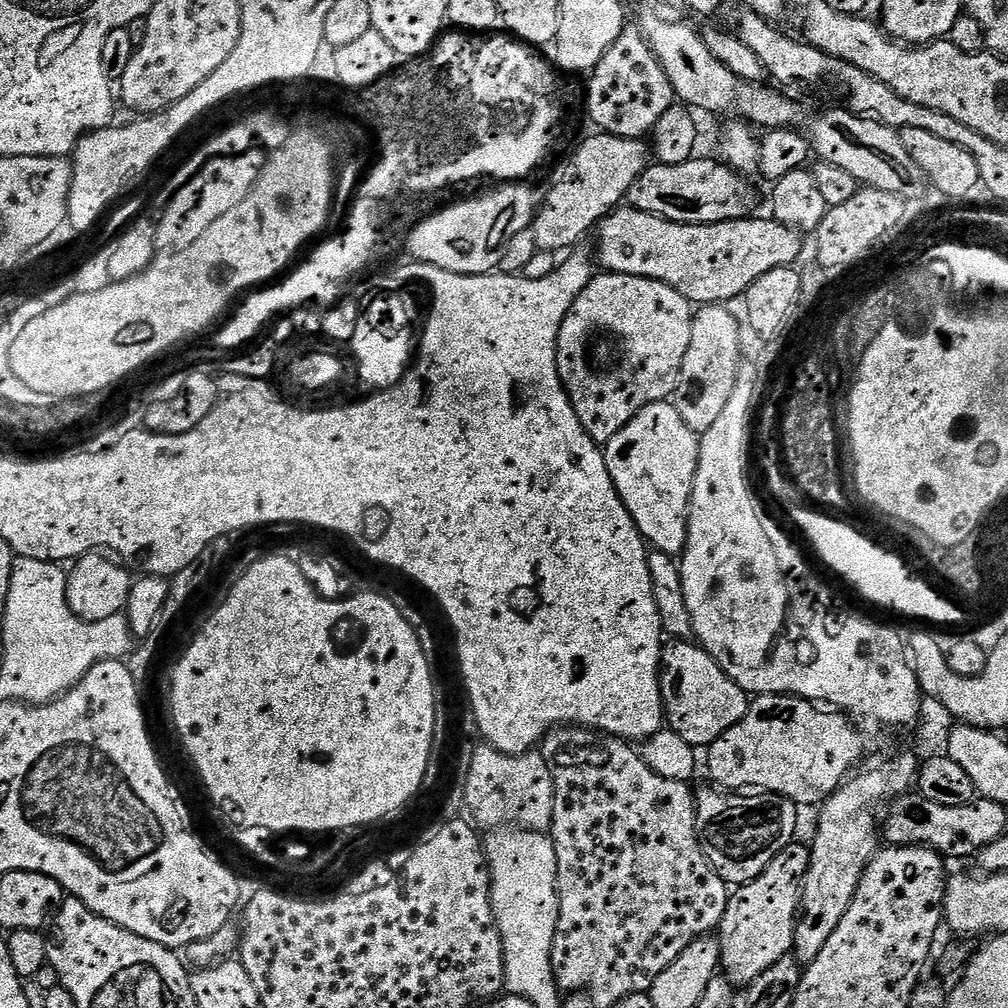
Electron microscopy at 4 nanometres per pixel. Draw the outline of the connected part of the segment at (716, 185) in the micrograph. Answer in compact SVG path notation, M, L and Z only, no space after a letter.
M693 158L677 164L653 163L630 186L627 203L639 212L694 226L749 219L756 208L755 186L735 168L717 160Z

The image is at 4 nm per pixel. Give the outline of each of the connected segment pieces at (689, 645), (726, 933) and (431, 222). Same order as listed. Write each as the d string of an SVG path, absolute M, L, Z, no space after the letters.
M672 642L665 647L660 656L660 689L667 727L697 750L707 749L718 738L722 738L722 734L726 734L730 726L742 722L742 718L748 713L749 693L742 691L738 682L731 680L726 670L718 666L716 659L696 642Z
M793 842L787 848L783 848L766 866L758 878L754 878L749 884L741 884L729 895L728 905L724 911L724 917L718 929L720 942L720 968L723 975L737 989L747 989L748 985L762 974L762 970L770 970L774 962L778 962L784 956L792 952L792 943L796 933L796 922L800 912L800 885L808 872L812 853L809 845L804 842Z
M504 182L512 184L504 184L501 188L496 188L493 192L488 192L485 196L480 196L477 200L464 200L461 204L453 203L451 206L441 207L439 210L432 213L431 216L420 221L406 237L406 244L408 243L408 252L413 261L421 264L429 264L430 266L438 266L442 270L447 272L453 272L454 274L462 274L463 276L487 276L495 273L500 266L500 253L503 252L504 248L510 242L510 238L514 238L514 234L522 234L522 230L531 228L532 220L536 216L536 209L538 207L538 196L535 196L530 189L527 188L527 183L524 182Z

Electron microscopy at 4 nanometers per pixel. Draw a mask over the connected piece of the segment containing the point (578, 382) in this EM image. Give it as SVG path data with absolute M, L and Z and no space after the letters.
M619 274L597 275L578 294L566 314L556 343L558 374L582 426L597 444L604 446L642 409L667 401L675 393L682 370L682 358L690 350L694 305L678 290L661 280Z

